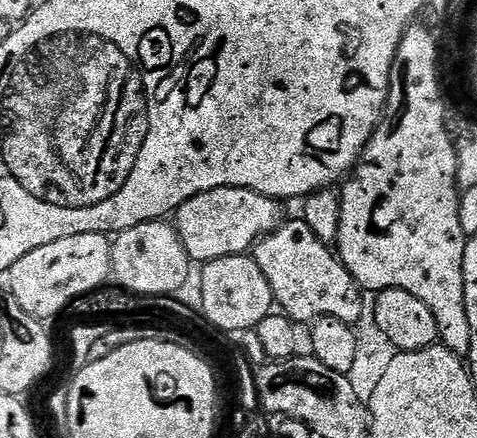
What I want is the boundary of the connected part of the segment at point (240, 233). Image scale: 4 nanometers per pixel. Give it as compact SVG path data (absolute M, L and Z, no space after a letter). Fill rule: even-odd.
M217 187L184 201L184 205L178 207L178 236L191 260L198 265L229 255L245 255L259 239L283 222L282 207L279 200L247 187Z

